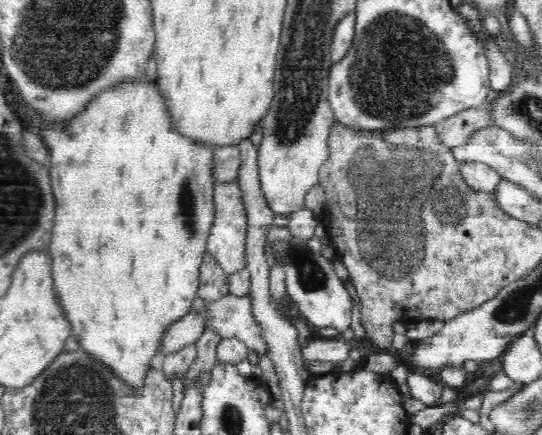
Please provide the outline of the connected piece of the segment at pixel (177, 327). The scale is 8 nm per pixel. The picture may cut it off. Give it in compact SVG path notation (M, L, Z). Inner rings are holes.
M187 313L167 328L160 355L180 352L183 348L194 345L194 342L202 336L205 327L205 318L201 313Z

